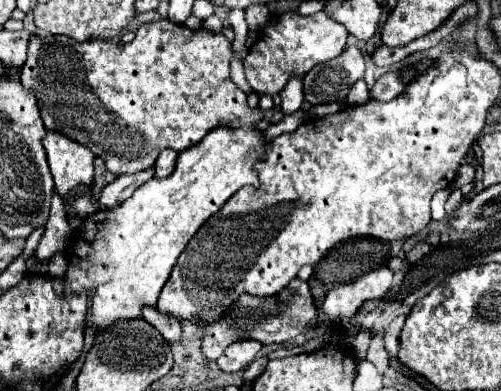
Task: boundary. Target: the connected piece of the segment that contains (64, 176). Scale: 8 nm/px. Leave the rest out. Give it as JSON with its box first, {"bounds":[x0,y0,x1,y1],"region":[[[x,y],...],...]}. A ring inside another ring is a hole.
{"bounds":[43,130,95,200],"region":[[[49,130],[43,138],[43,148],[47,152],[49,168],[55,180],[55,190],[65,200],[69,200],[69,194],[75,186],[93,182],[95,154],[87,146],[55,130]]]}

